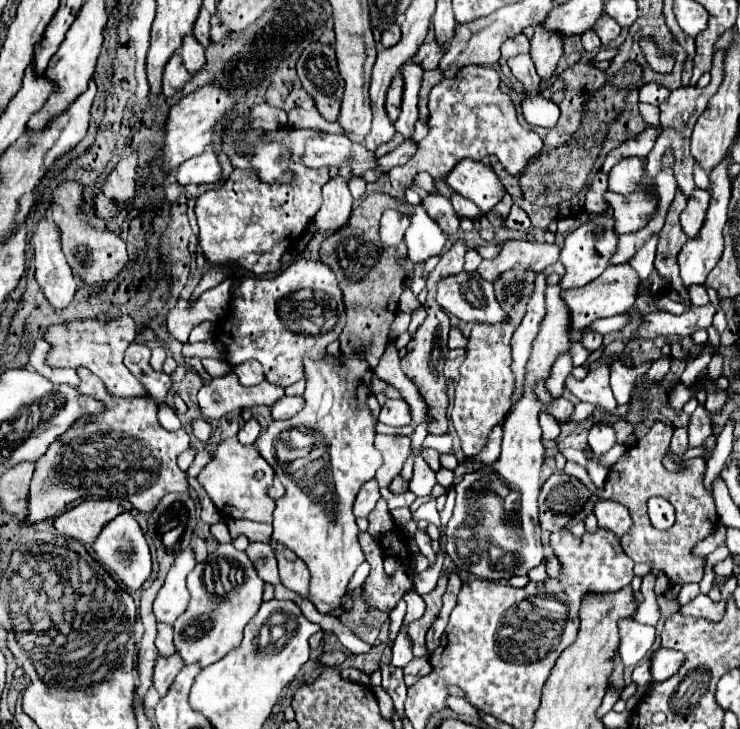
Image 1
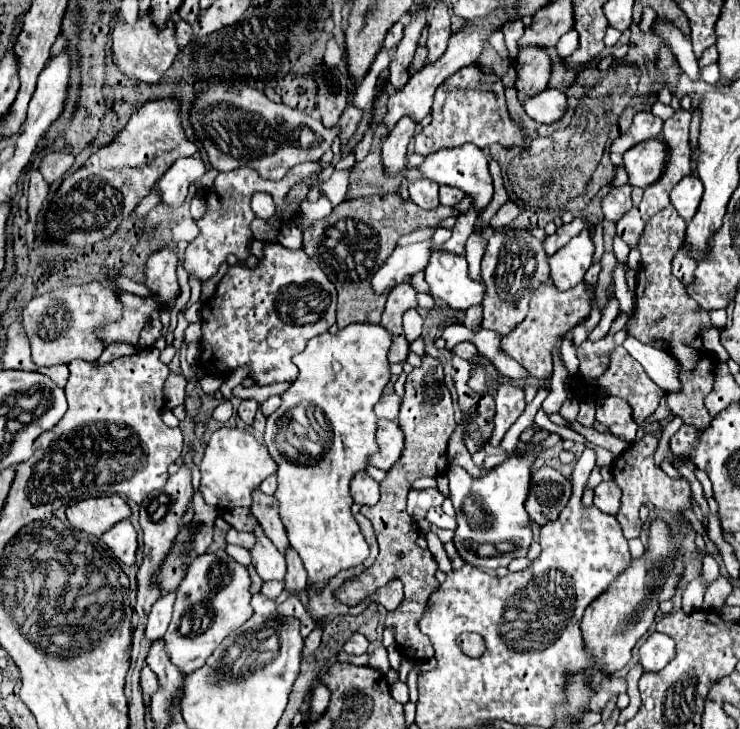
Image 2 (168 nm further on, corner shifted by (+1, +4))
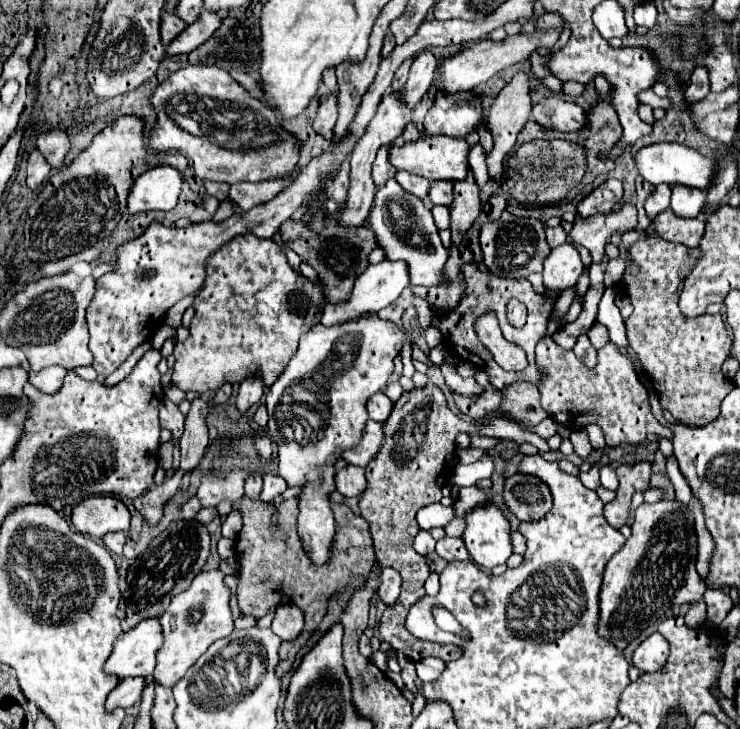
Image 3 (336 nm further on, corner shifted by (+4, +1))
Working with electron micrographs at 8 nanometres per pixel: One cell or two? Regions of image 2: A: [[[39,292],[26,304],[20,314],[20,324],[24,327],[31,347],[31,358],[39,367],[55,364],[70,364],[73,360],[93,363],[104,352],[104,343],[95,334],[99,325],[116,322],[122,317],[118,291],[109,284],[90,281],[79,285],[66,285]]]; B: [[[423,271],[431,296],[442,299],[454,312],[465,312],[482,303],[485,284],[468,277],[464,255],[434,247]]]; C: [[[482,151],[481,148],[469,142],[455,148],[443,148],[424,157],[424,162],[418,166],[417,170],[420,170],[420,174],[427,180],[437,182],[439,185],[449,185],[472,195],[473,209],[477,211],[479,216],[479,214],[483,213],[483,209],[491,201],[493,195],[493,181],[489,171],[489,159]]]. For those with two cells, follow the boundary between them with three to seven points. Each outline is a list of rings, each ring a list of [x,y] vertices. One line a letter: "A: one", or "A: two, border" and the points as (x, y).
A: one
B: one
C: one

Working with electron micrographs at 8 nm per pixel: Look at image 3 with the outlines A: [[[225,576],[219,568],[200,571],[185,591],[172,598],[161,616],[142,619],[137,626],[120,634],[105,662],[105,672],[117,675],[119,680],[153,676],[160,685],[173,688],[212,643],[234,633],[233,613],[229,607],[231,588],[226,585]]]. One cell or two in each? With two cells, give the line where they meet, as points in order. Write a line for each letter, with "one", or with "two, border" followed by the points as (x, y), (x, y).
A: two, border (161, 616), (160, 624), (163, 641), (156, 651), (152, 675)

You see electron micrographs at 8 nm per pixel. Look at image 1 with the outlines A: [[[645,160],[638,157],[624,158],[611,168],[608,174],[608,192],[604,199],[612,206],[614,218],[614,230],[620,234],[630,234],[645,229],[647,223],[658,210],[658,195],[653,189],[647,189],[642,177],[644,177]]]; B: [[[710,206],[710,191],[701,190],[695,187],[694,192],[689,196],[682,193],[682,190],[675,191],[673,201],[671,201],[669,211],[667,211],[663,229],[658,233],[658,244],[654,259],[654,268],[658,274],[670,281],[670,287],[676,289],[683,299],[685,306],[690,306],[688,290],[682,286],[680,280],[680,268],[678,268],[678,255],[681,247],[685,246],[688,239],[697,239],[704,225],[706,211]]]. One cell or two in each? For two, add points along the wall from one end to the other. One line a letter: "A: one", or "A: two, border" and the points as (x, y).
A: two, border (641, 180), (630, 193), (621, 194), (608, 191)
B: two, border (688, 196), (688, 200), (679, 214), (682, 231), (688, 238)

